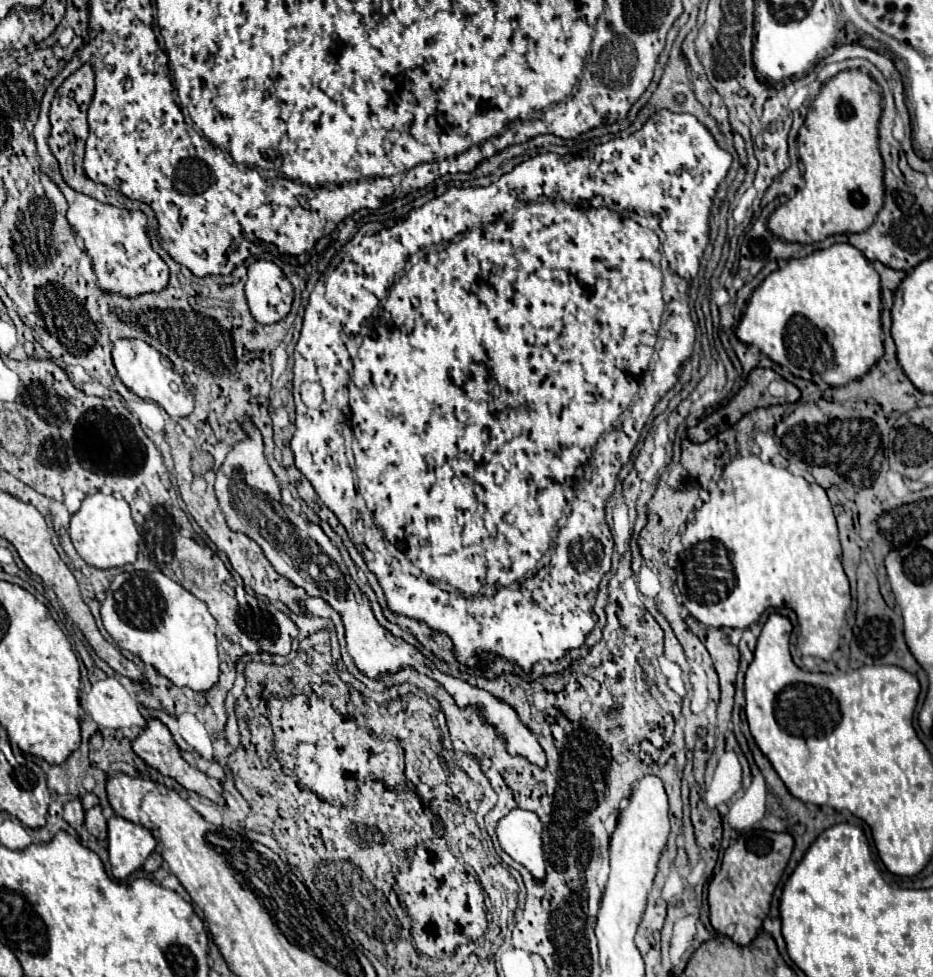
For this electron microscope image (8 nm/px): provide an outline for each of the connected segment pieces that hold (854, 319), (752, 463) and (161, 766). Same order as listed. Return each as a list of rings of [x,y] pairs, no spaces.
[[[835,243],[829,249],[813,251],[803,259],[791,259],[787,267],[767,275],[753,291],[735,333],[741,343],[755,345],[761,353],[789,369],[795,377],[809,379],[813,383],[823,381],[827,385],[847,385],[849,381],[863,377],[883,355],[879,275],[863,253],[847,243]]]
[[[757,455],[737,457],[737,459],[733,459],[731,463],[725,465],[725,469],[721,473],[721,479],[717,481],[715,489],[711,489],[711,499],[695,511],[695,521],[687,523],[687,529],[681,535],[681,543],[683,543],[683,551],[681,551],[681,557],[679,557],[679,565],[675,567],[677,587],[681,591],[681,603],[689,609],[689,613],[699,623],[703,623],[707,627],[747,629],[751,623],[759,621],[759,617],[765,609],[769,609],[769,607],[787,607],[787,609],[797,613],[797,623],[801,627],[801,637],[797,641],[799,651],[803,655],[821,657],[821,659],[829,659],[833,655],[833,651],[839,645],[839,629],[845,621],[845,611],[851,605],[851,595],[849,595],[847,575],[843,573],[843,567],[841,567],[841,545],[839,545],[839,537],[837,537],[835,515],[833,515],[831,503],[829,503],[827,493],[825,493],[823,487],[819,487],[817,483],[809,483],[799,475],[793,475],[787,469],[779,469],[779,467],[773,467],[771,463],[763,463]]]
[[[149,719],[147,725],[145,725],[145,729],[137,735],[137,739],[133,739],[131,747],[133,747],[133,753],[135,753],[137,757],[141,757],[149,767],[157,769],[161,775],[175,779],[175,781],[177,781],[179,785],[183,785],[185,789],[195,791],[195,793],[199,793],[201,797],[211,799],[213,803],[219,803],[219,805],[225,803],[225,799],[223,799],[223,797],[221,797],[221,795],[219,795],[219,793],[209,785],[207,775],[205,775],[203,771],[191,767],[191,765],[181,757],[181,751],[179,751],[179,747],[175,745],[175,741],[173,741],[169,729],[167,729],[159,719]]]

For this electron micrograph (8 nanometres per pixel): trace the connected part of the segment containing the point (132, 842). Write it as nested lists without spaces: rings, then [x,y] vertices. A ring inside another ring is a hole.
[[[113,815],[107,821],[107,825],[109,825],[107,849],[109,849],[111,873],[115,879],[125,881],[155,851],[157,841],[153,839],[149,829],[117,815]]]

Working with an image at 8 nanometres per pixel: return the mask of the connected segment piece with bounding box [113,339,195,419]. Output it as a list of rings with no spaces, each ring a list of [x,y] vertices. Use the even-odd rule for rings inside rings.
[[[119,339],[115,343],[115,347],[113,347],[113,363],[115,363],[117,375],[125,383],[125,387],[129,387],[139,397],[145,397],[149,401],[159,403],[173,419],[189,417],[193,413],[195,399],[193,399],[191,391],[185,387],[181,375],[175,371],[175,367],[171,365],[171,361],[167,357],[163,357],[157,349],[153,349],[145,341],[139,341],[139,339]],[[173,383],[179,385],[177,391],[171,389]]]

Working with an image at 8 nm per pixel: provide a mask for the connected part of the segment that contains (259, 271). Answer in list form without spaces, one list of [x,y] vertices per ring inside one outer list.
[[[261,259],[249,265],[245,295],[253,317],[263,325],[277,323],[291,311],[293,287],[285,273],[271,261]]]

